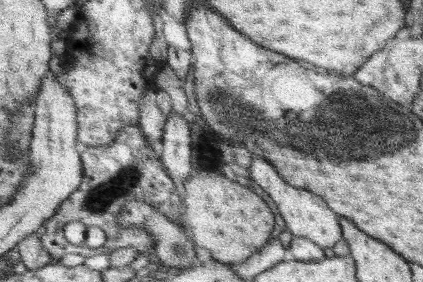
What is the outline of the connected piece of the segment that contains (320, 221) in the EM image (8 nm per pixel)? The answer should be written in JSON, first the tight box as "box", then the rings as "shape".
{"box":[249,153,343,249],"shape":[[[254,153],[251,157],[249,173],[252,173],[253,180],[274,200],[285,222],[285,230],[296,237],[310,239],[322,249],[333,248],[342,239],[343,232],[340,231],[341,223],[338,223],[337,213],[329,207],[326,200],[306,188],[297,188],[286,182],[286,179],[278,174],[277,167],[272,166],[266,158]]]}

